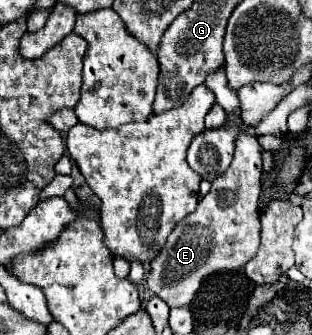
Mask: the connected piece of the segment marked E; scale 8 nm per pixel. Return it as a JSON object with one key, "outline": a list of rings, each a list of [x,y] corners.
{"outline":[[[239,134],[237,144],[235,144],[235,156],[227,172],[219,178],[213,180],[213,186],[207,196],[203,196],[195,208],[193,214],[185,216],[173,232],[169,234],[163,250],[159,252],[159,258],[155,258],[149,264],[147,272],[147,286],[169,306],[185,306],[189,304],[197,290],[201,288],[201,282],[215,272],[229,272],[245,266],[253,254],[259,248],[259,194],[261,194],[261,146],[255,136],[249,134]]]}

